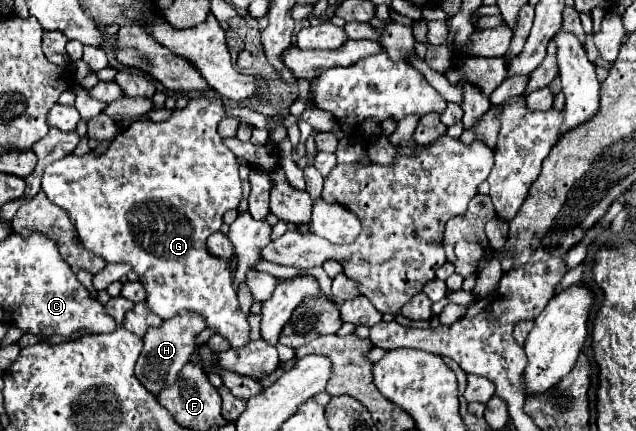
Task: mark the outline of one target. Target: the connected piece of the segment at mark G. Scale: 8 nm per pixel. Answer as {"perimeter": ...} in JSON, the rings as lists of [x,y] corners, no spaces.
{"perimeter":[[[219,96],[191,98],[183,110],[175,108],[165,122],[133,122],[127,130],[117,134],[103,154],[69,154],[49,164],[41,184],[47,198],[67,210],[87,250],[107,262],[125,262],[133,266],[147,290],[147,304],[157,316],[169,320],[179,310],[197,312],[207,320],[207,326],[225,336],[233,348],[243,348],[249,344],[249,322],[239,310],[229,262],[205,250],[207,238],[221,228],[223,214],[227,210],[237,210],[243,198],[237,158],[217,134],[225,110]]]}

